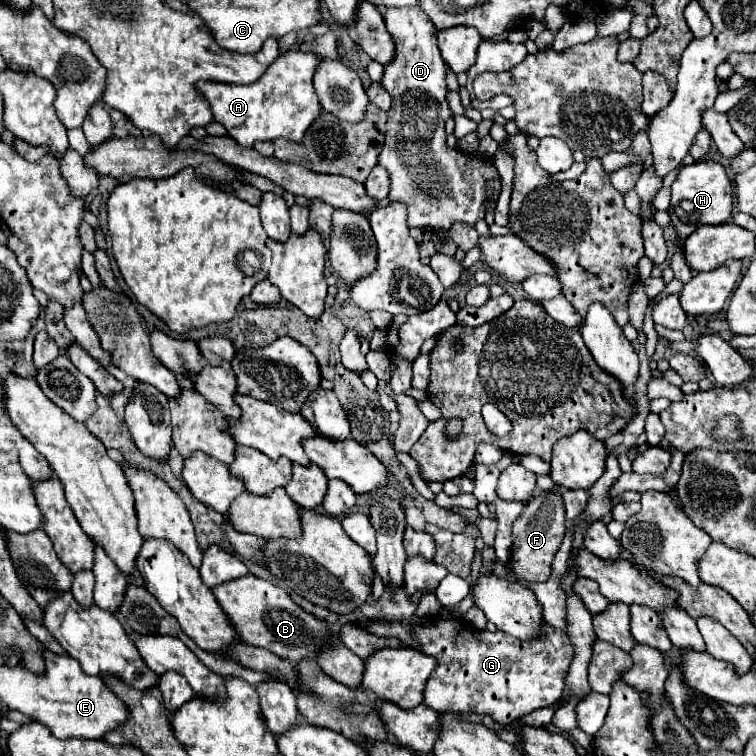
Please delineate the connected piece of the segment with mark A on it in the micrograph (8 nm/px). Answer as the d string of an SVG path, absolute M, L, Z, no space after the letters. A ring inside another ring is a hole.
M304 51L282 53L260 77L260 81L248 85L234 83L210 83L198 81L196 91L210 103L214 121L226 127L228 135L244 147L252 147L256 141L272 141L278 137L300 141L312 121L320 115L320 103L312 87L312 77L320 57Z

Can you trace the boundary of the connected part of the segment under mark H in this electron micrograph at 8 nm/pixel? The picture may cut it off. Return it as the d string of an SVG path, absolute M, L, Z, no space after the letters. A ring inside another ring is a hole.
M698 161L686 165L672 183L672 201L668 213L682 239L686 239L702 225L724 223L732 215L732 185L724 167L716 161Z

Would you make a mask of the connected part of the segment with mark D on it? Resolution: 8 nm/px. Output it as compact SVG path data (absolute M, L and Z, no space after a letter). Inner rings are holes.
M420 7L386 9L384 23L396 45L394 59L388 65L384 65L384 75L380 81L392 97L392 107L388 111L388 123L386 123L386 141L378 157L378 163L390 173L390 199L408 203L408 225L410 227L428 227L432 231L438 231L438 229L448 231L452 223L456 221L474 225L478 219L484 217L484 211L486 211L486 203L484 203L488 197L486 187L484 187L486 179L496 177L498 171L492 163L472 163L472 167L468 169L470 159L446 147L445 123L453 113L446 101L446 93L448 93L446 63L438 49L436 27L432 25L428 15Z

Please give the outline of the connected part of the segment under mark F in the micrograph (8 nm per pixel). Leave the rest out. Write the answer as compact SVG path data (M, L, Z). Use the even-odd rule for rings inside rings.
M558 489L536 495L528 501L522 515L516 519L512 537L514 537L514 555L510 569L516 573L518 581L546 581L550 575L550 565L556 551L562 545L566 531L566 513L564 501Z

